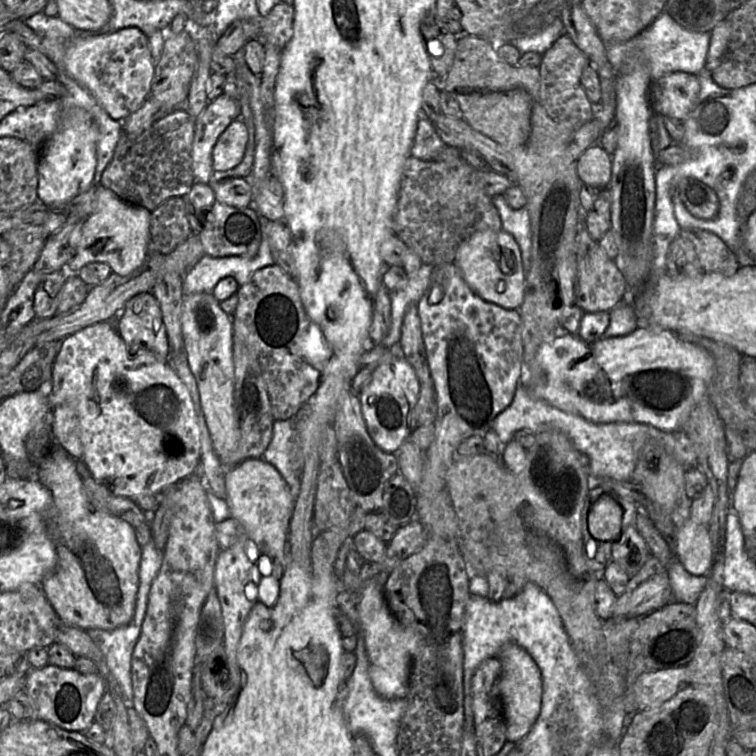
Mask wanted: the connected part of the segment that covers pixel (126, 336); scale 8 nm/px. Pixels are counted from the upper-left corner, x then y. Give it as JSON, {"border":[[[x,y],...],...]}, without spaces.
{"border":[[[152,293],[130,299],[115,327],[132,354],[152,354],[167,362],[171,348],[159,302]]]}

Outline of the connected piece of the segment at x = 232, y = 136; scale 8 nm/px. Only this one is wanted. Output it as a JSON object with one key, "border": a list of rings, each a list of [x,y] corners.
{"border":[[[241,118],[234,119],[217,139],[212,151],[214,171],[236,168],[243,160],[248,143],[248,129]]]}

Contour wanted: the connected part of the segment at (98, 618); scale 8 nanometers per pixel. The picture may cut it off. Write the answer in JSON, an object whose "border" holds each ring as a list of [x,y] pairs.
{"border":[[[56,442],[50,454],[38,464],[37,479],[49,489],[56,509],[52,535],[56,544],[57,565],[40,583],[40,588],[63,624],[82,630],[113,630],[128,624],[133,618],[139,585],[139,565],[142,547],[135,529],[125,520],[96,508],[83,487],[77,472],[77,461]]]}

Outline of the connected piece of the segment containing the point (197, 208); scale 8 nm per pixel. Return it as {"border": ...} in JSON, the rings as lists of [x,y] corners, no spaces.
{"border":[[[194,182],[190,191],[182,198],[187,219],[193,233],[197,233],[203,227],[207,213],[216,202],[215,192],[209,184]]]}

